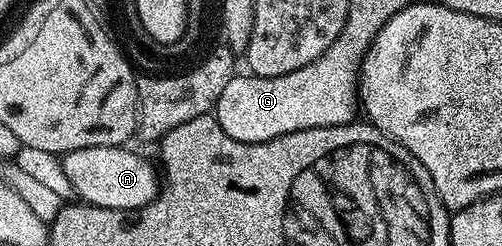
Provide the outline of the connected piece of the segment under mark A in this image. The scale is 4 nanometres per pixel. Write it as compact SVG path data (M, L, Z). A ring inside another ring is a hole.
M128 146L88 147L64 152L61 159L64 173L82 204L106 207L112 211L133 211L147 205L159 190L159 171L141 155L128 151Z

